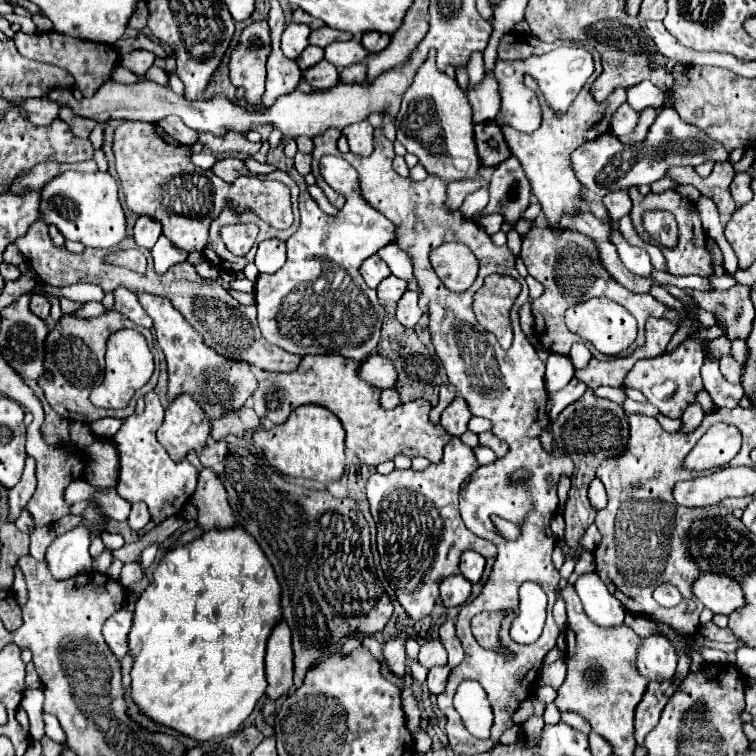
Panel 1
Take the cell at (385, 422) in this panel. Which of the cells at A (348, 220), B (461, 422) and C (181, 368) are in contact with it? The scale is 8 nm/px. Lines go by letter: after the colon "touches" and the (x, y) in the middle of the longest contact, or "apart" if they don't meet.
A: touches (332, 353)
B: touches (445, 430)
C: touches (254, 391)

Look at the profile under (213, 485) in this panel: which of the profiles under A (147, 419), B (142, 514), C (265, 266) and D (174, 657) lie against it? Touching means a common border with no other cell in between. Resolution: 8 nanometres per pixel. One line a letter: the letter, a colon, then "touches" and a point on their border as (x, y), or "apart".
A: touches (195, 486)
B: apart
C: apart
D: touches (219, 527)

